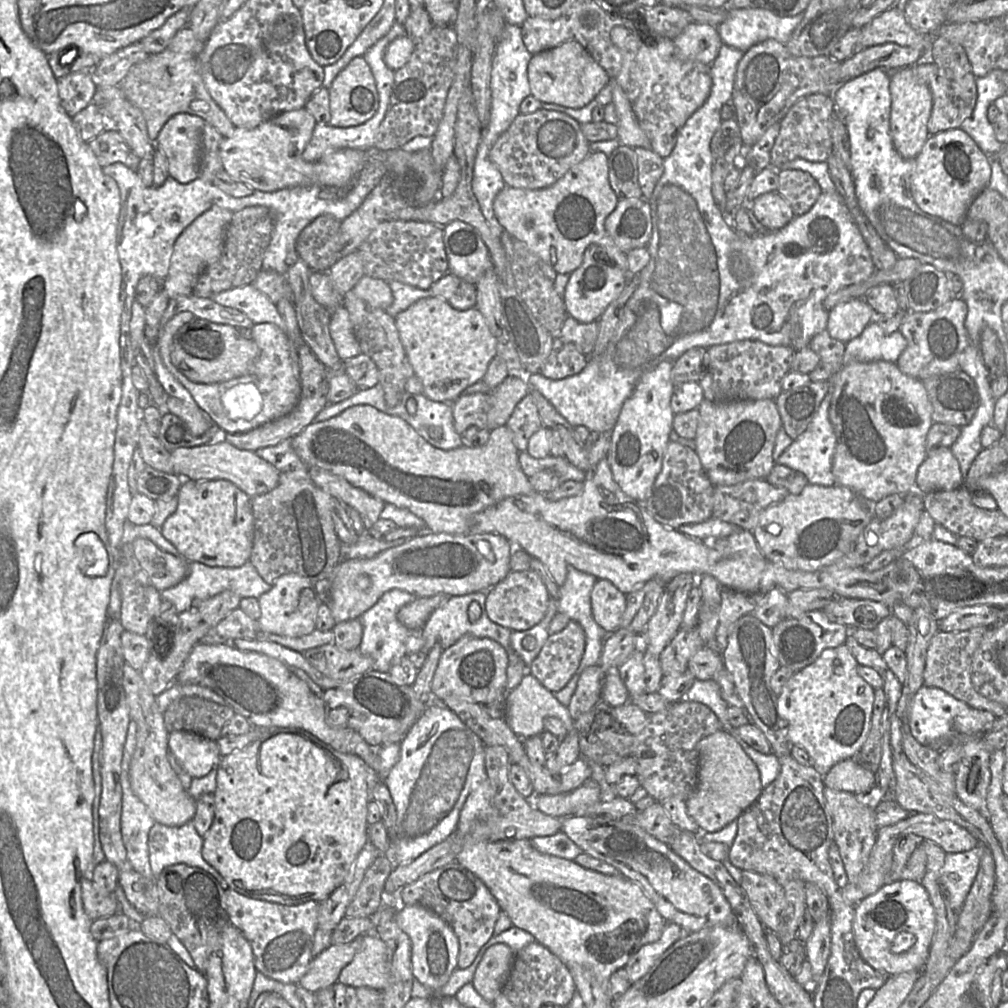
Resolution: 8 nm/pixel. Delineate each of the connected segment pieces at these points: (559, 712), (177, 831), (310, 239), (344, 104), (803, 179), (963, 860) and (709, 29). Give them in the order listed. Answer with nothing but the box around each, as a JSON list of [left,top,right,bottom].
[[504,672,574,739],[148,821,231,892],[295,214,340,272],[328,56,379,127],[778,169,822,216],[940,845,983,911],[673,21,723,65]]

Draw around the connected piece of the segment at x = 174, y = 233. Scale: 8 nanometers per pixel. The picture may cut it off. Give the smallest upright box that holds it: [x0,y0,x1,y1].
[103,162,219,352]

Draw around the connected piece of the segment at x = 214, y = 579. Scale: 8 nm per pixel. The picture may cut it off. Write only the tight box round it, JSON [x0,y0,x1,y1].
[161,560,272,614]

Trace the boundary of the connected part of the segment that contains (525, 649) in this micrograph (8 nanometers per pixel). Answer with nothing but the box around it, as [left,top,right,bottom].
[510,598,558,671]

